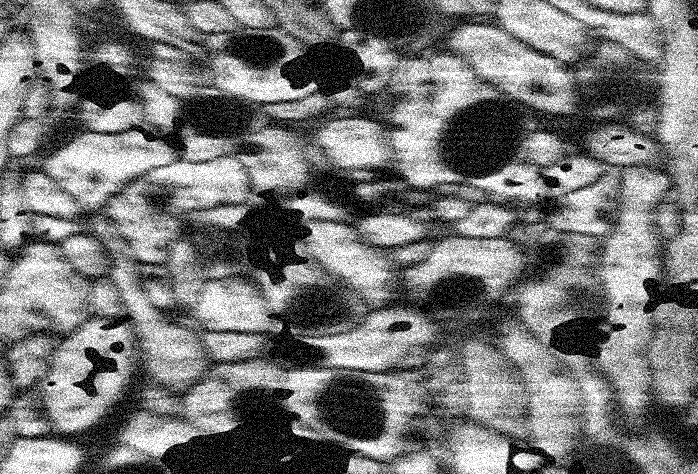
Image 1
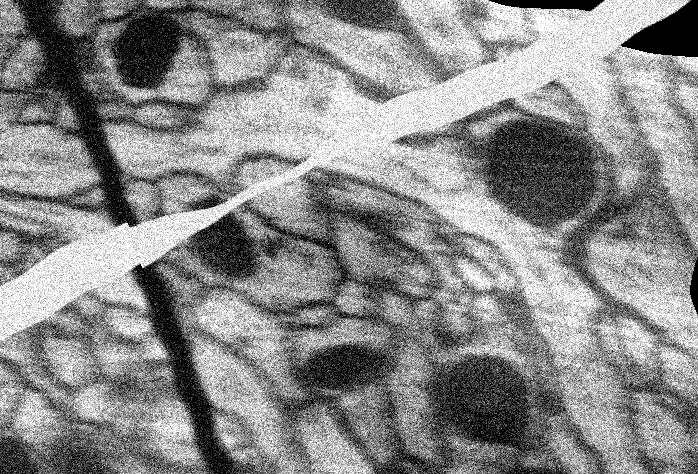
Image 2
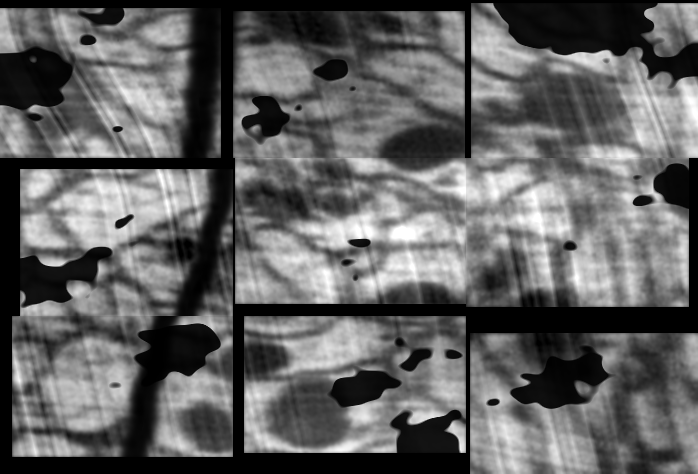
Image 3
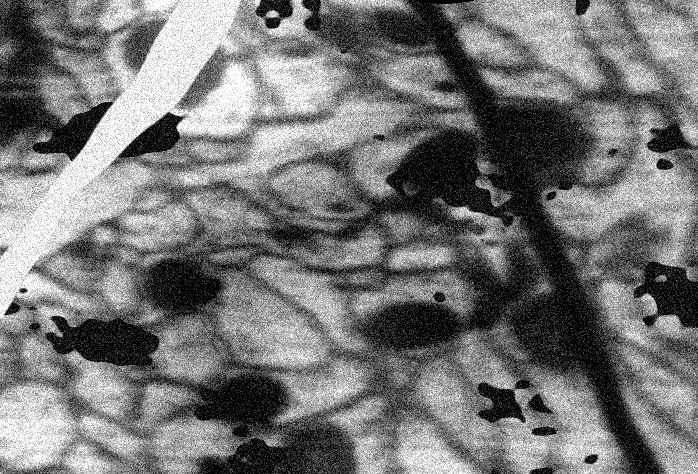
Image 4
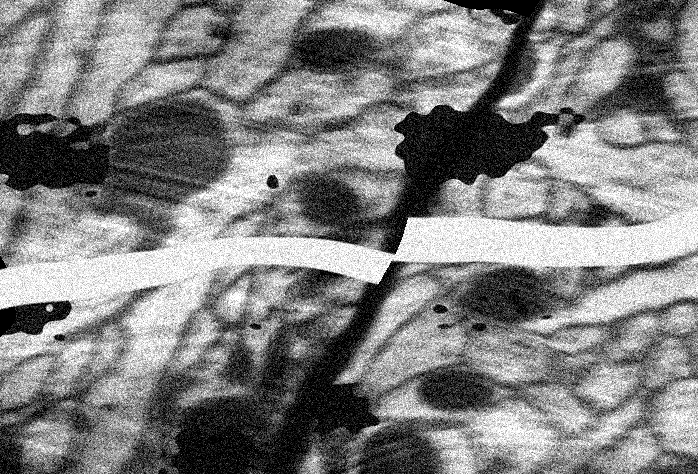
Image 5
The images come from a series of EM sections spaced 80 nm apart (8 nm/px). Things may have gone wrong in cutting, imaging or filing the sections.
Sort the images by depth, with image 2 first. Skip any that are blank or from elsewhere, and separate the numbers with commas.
2, 5, 4, 3, 1

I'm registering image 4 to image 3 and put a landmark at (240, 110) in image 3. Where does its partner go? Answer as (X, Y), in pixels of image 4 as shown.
(268, 140)

